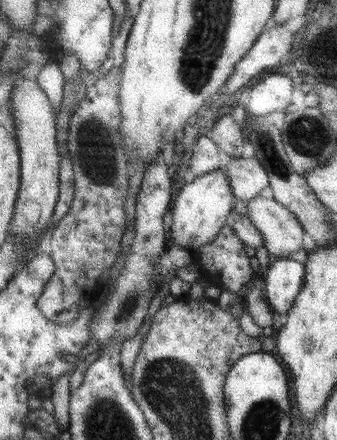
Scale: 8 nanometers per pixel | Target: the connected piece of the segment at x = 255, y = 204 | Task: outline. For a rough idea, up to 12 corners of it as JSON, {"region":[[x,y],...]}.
{"region":[[256,197],[248,217],[272,259],[304,247],[306,227],[278,199]]}

